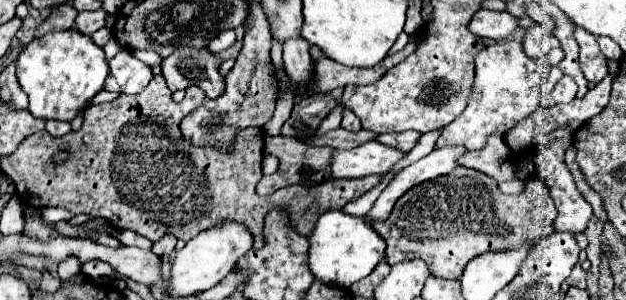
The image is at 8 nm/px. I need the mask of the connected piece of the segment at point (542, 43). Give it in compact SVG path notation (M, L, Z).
M533 25L531 29L525 31L525 37L523 37L523 47L525 47L525 53L529 57L541 57L547 61L547 51L551 49L549 45L549 33L541 27L541 25Z

